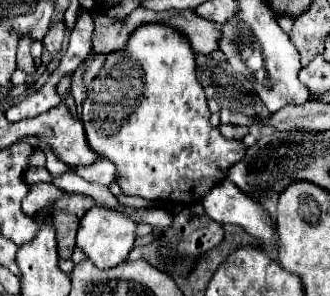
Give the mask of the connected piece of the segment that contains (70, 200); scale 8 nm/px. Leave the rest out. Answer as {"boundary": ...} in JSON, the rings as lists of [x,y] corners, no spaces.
{"boundary":[[[66,193],[62,199],[54,203],[52,225],[56,227],[58,255],[60,259],[70,259],[76,245],[76,229],[80,219],[88,209],[94,207],[94,199],[78,193]]]}

